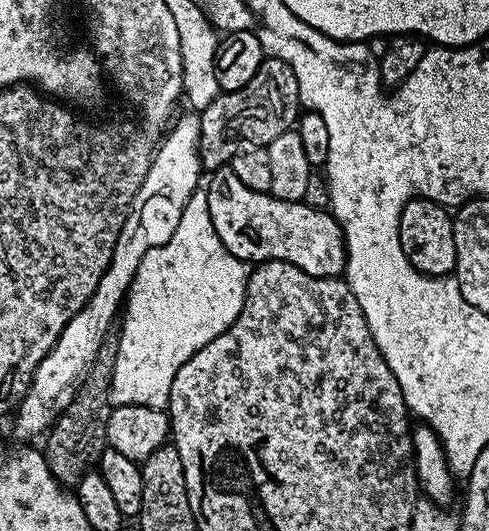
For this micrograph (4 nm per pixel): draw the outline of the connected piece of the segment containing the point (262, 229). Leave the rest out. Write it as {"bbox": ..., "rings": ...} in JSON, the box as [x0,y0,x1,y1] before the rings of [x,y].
{"bbox":[205,167,346,278],"rings":[[[228,167],[213,170],[210,185],[205,186],[208,195],[208,215],[212,215],[212,227],[216,227],[216,235],[220,235],[220,243],[232,251],[242,261],[261,263],[263,261],[287,261],[300,271],[317,277],[341,278],[346,271],[346,240],[342,238],[342,229],[334,214],[325,209],[313,209],[302,201],[281,201],[269,193],[252,191],[252,187],[244,187],[243,181],[237,177],[236,171]]]}

